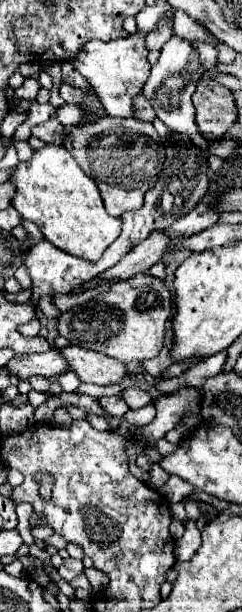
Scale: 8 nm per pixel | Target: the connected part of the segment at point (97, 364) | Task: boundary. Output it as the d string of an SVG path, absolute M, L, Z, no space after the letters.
M65 346L59 352L67 360L69 370L73 370L81 382L107 386L121 384L127 378L125 364L115 362L115 358L107 358L105 354L91 352L81 346Z

